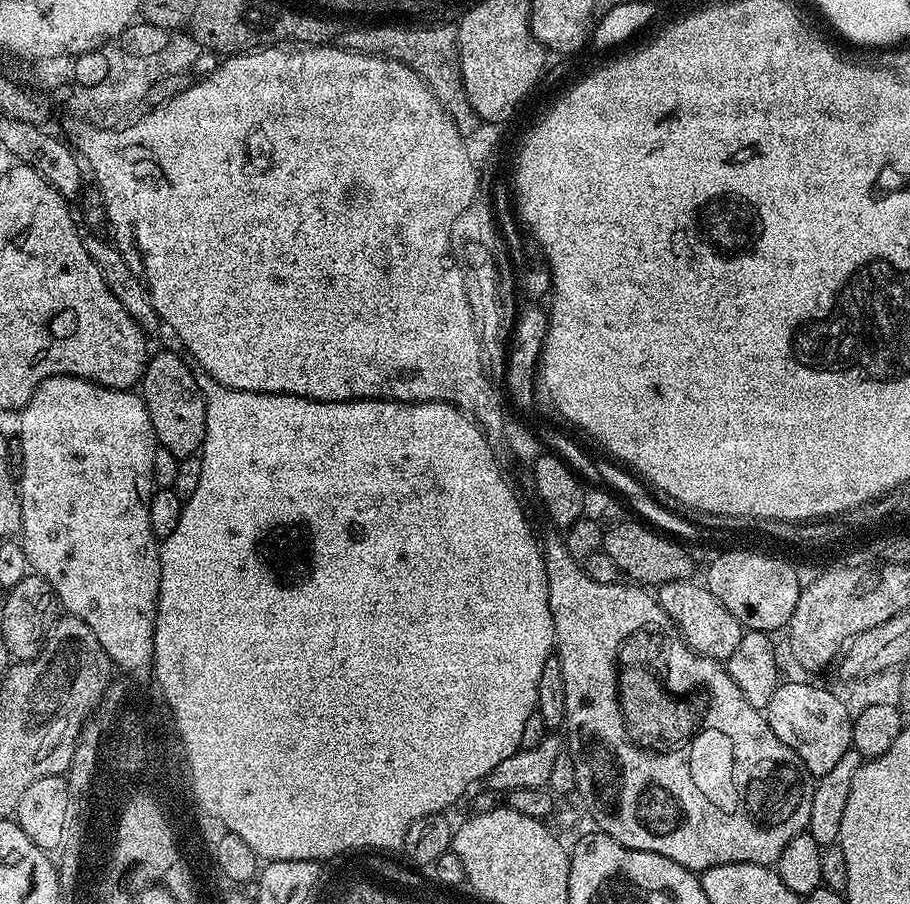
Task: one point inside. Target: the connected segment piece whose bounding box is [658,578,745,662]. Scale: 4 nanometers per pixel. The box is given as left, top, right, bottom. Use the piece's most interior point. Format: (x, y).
(707, 627)

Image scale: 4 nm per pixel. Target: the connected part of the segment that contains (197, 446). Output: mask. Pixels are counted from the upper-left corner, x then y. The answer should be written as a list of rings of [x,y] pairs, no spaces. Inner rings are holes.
[[[160,352],[157,356],[155,353],[149,359],[142,381],[142,399],[154,426],[157,445],[177,458],[183,458],[195,456],[203,449],[206,438],[206,406],[202,390],[198,390],[193,365],[177,352]]]

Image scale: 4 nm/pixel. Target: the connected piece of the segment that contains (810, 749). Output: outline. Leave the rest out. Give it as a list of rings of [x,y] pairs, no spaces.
[[[777,683],[774,698],[770,698],[766,709],[768,725],[798,754],[801,762],[808,767],[809,774],[819,778],[830,774],[830,769],[852,748],[853,713],[831,688],[819,688],[816,684]]]

